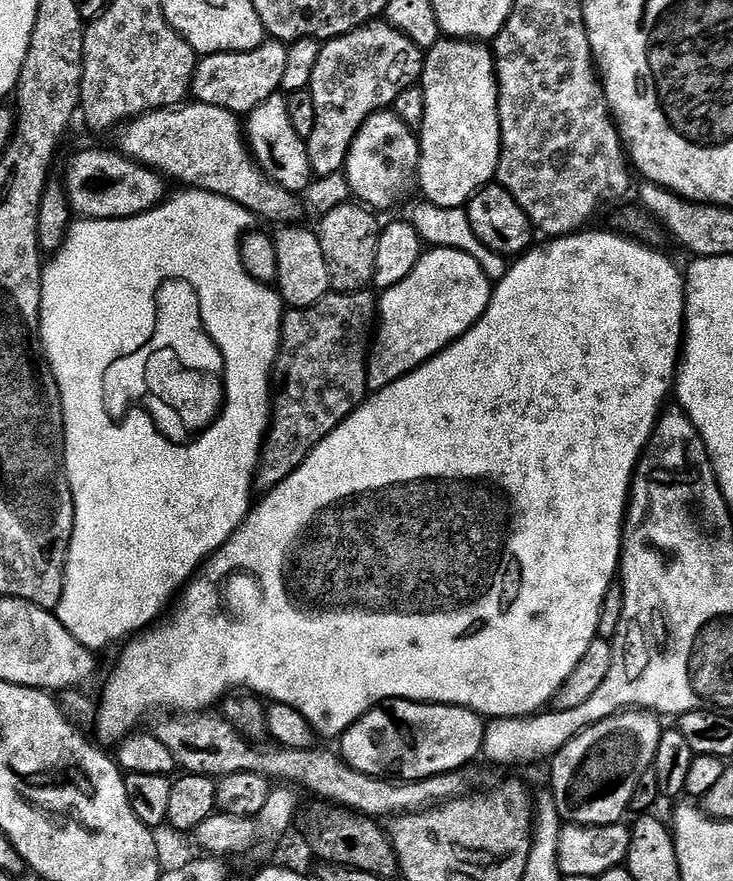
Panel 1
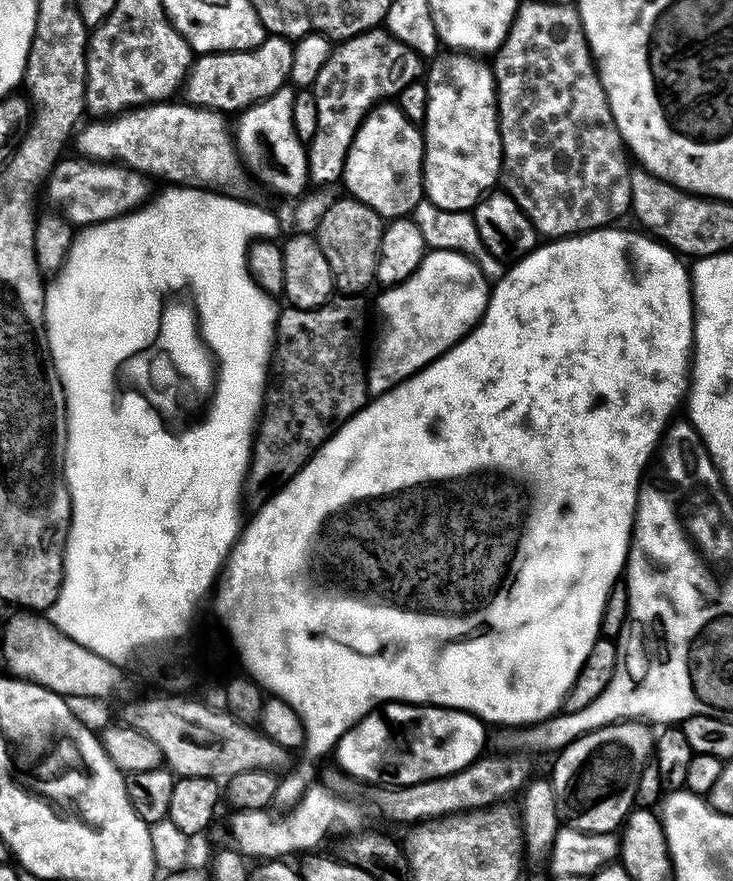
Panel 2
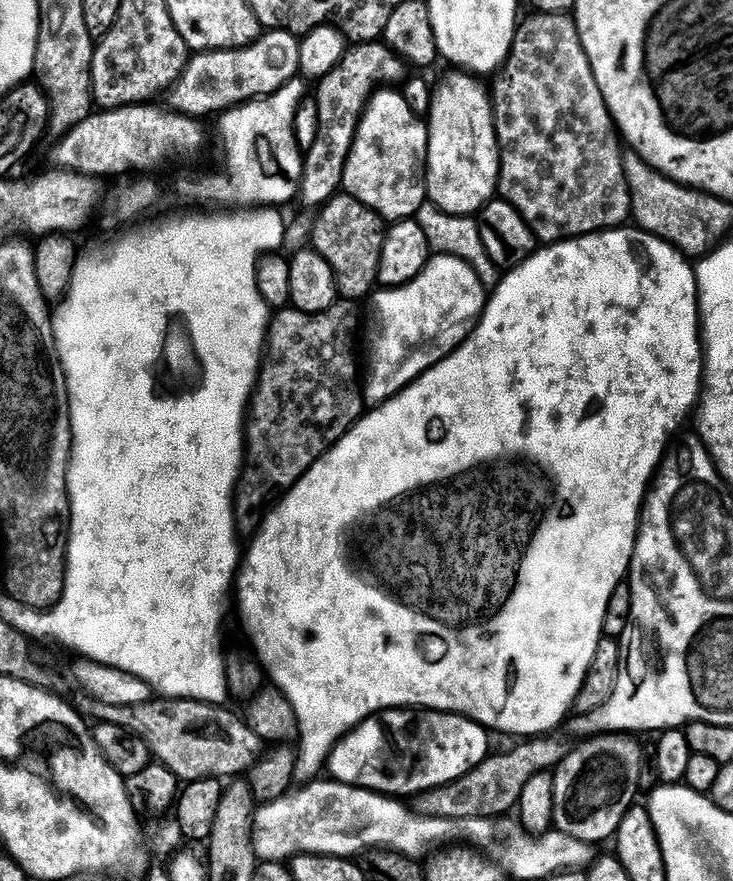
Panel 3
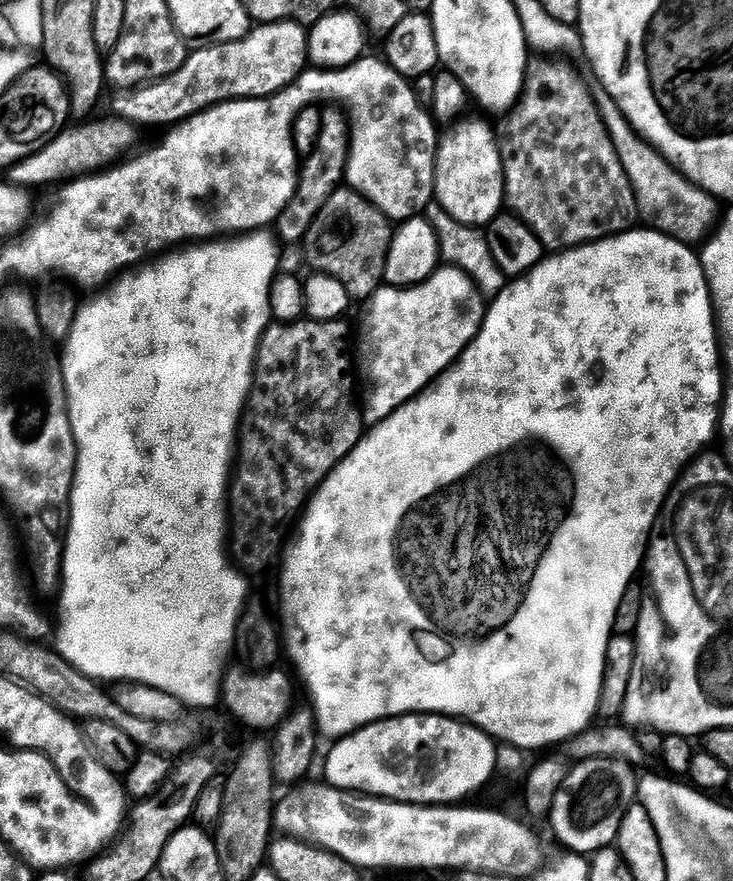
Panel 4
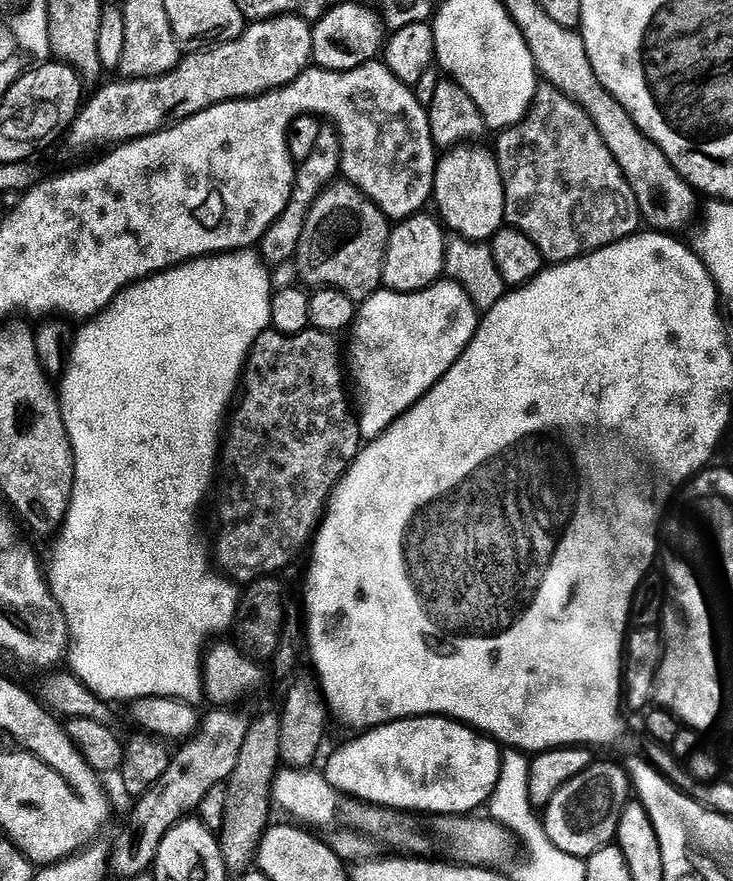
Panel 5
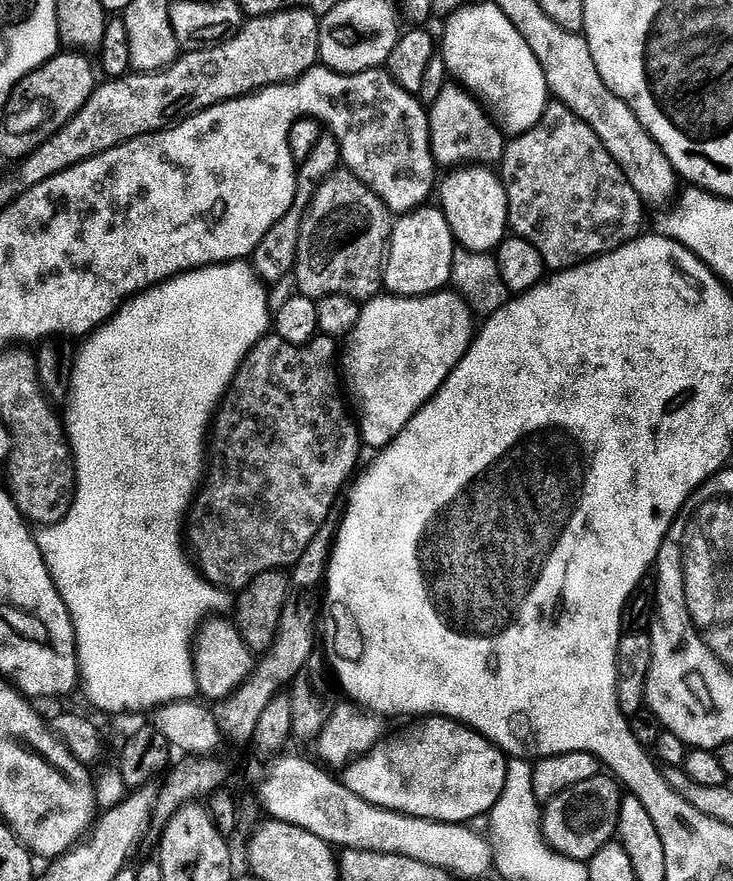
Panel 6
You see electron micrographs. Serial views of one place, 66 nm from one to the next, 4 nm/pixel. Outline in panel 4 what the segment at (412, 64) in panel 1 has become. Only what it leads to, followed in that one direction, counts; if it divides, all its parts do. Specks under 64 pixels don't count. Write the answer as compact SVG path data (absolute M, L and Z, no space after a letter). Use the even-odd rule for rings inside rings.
M328 106L321 111L320 117L322 118L322 130L318 134L318 142L299 169L296 192L292 195L292 201L282 210L280 219L274 225L279 239L284 242L303 241L316 213L322 210L322 206L326 206L328 199L346 180L350 143L350 125L347 115L339 107Z

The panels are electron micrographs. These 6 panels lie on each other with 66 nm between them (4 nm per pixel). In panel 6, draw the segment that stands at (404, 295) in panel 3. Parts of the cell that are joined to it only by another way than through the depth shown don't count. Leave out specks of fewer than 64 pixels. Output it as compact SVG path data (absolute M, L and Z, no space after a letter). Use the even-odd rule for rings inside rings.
M441 290L438 292L431 292L428 296L394 296L391 294L381 294L365 303L360 310L360 317L355 326L352 327L350 339L347 341L348 353L343 353L342 356L342 380L348 388L352 391L354 399L360 403L360 416L358 415L358 427L360 429L360 438L365 445L368 444L372 450L379 450L385 445L391 443L395 439L396 433L400 431L401 427L408 423L409 420L422 408L436 392L444 385L445 380L448 379L450 373L456 369L457 364L468 352L468 345L474 339L474 327L472 328L472 320L474 321L474 313L465 300L457 296L455 291Z

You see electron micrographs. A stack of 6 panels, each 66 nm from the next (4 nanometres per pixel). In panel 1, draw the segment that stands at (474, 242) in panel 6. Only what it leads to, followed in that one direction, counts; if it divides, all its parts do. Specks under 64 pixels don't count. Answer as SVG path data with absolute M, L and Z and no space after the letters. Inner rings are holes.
M441 38L427 49L424 72L420 76L425 96L425 114L418 128L420 138L419 191L430 204L443 208L464 208L482 188L496 180L500 165L500 86L496 82L496 61L483 43L455 38Z

